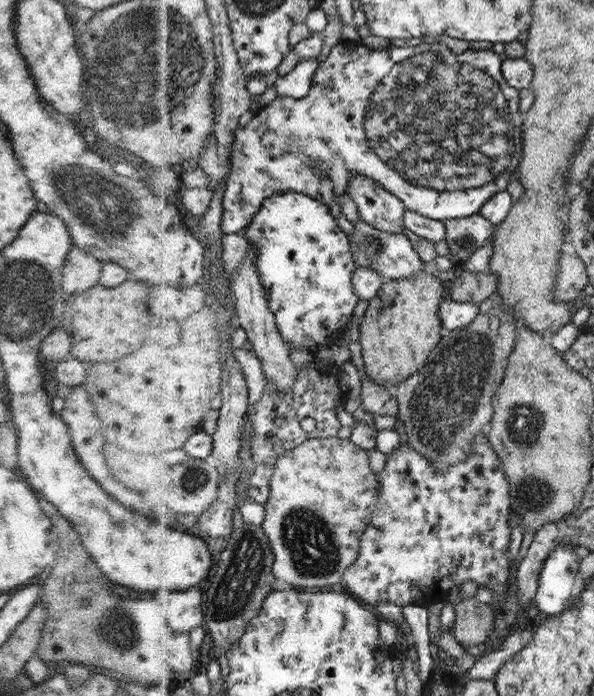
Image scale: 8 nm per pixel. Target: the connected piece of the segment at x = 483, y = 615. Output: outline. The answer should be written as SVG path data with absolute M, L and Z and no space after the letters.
M475 598L462 599L455 606L456 621L450 632L456 640L469 650L488 640L494 624L490 604L483 604Z

